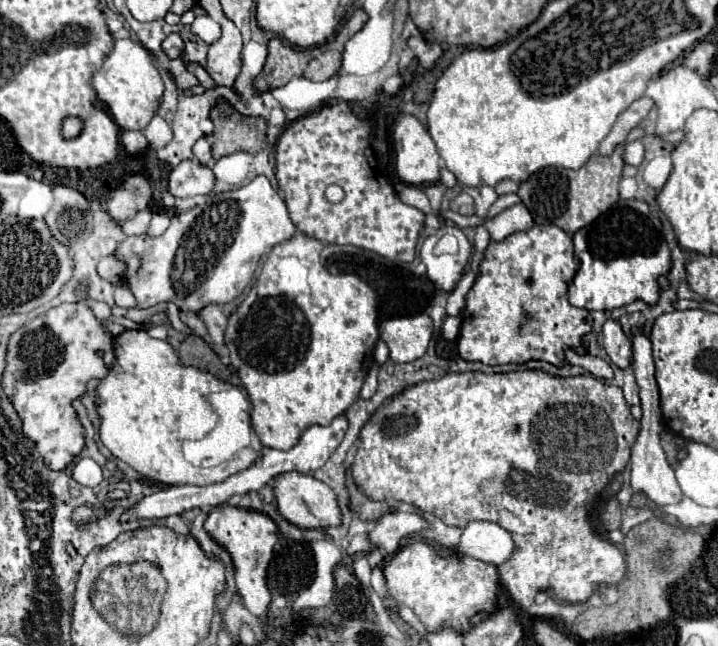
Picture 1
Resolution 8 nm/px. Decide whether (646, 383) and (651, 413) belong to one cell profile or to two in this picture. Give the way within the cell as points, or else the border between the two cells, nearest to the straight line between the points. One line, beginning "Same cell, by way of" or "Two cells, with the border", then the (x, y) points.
Same cell, by way of (654, 406)

